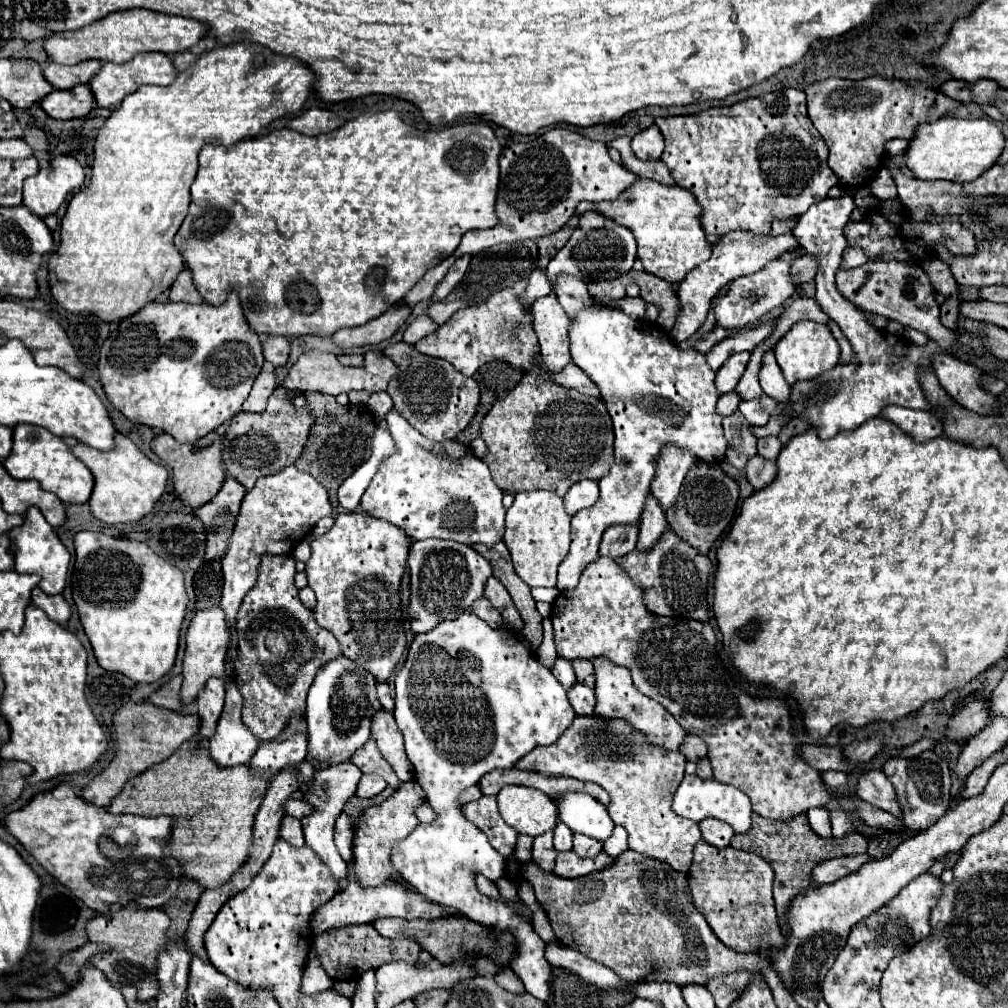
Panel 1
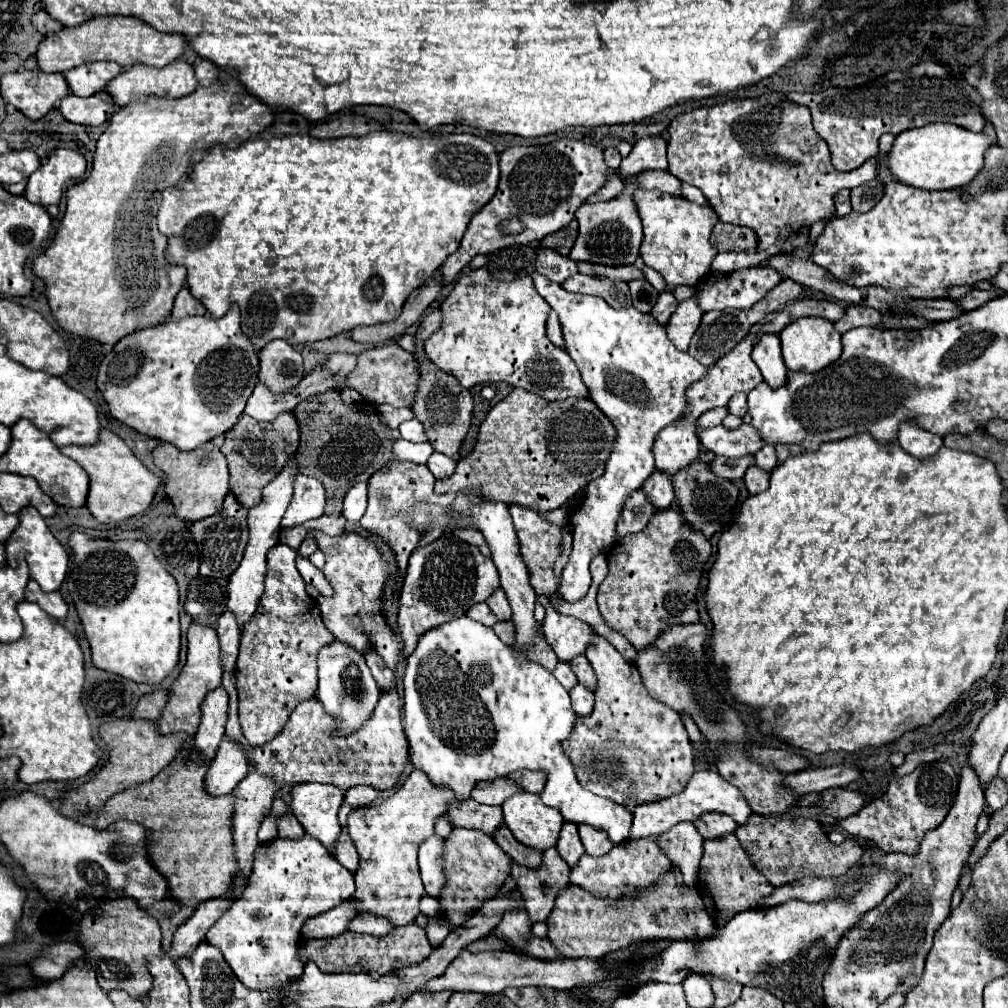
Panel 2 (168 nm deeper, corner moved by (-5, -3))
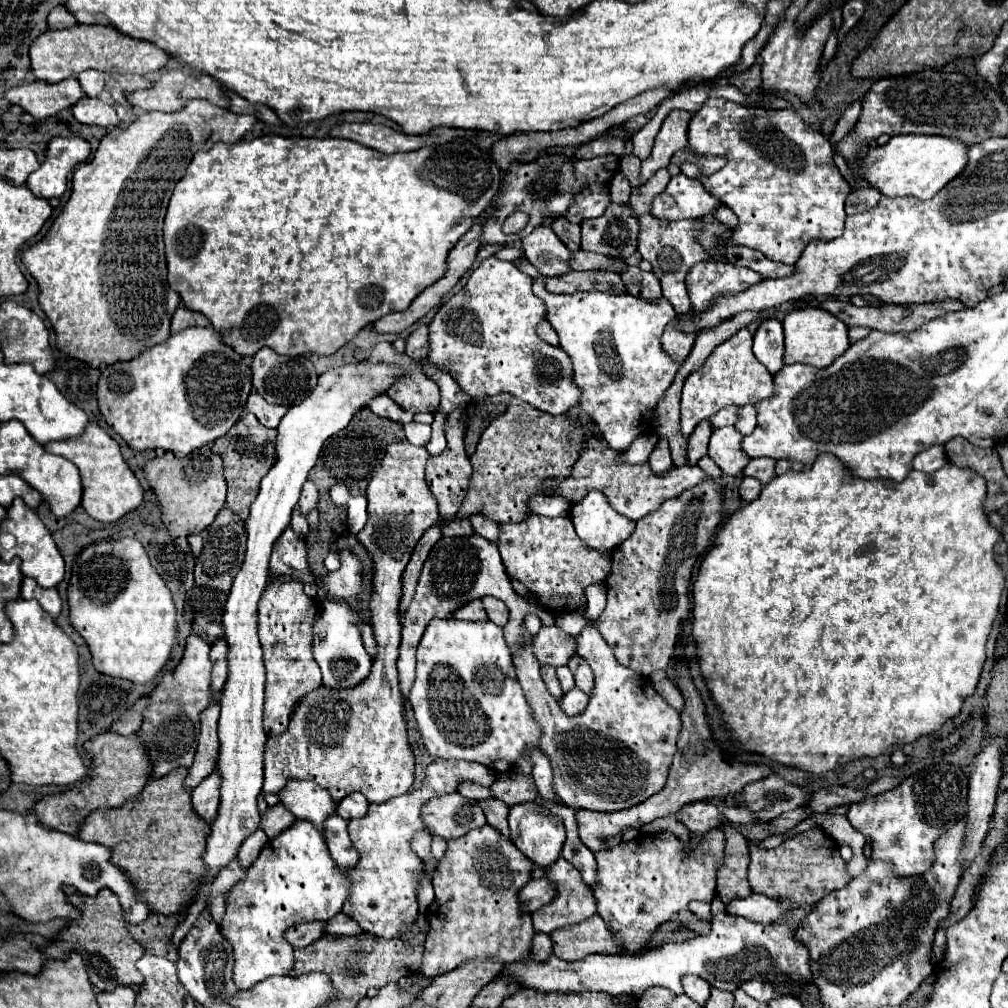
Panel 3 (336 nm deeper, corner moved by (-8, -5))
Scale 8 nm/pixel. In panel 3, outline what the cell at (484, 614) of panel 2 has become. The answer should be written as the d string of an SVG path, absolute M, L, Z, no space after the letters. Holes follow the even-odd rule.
M476 598L476 600L460 606L460 610L456 610L454 618L458 618L458 620L486 620L486 612L482 608L482 600Z

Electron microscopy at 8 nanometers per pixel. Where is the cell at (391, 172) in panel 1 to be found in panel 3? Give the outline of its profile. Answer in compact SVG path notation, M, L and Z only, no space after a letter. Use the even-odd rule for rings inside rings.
M276 134L238 144L218 142L208 152L196 152L186 168L184 178L174 186L164 218L168 284L180 294L182 304L188 310L204 314L212 326L220 330L226 346L242 356L254 356L264 346L272 348L276 354L286 356L298 356L306 352L328 356L338 352L364 326L374 324L392 310L406 310L424 288L440 280L440 276L446 272L448 252L470 230L474 220L490 206L492 198L498 194L500 184L500 168L494 164L490 154L480 152L470 142L450 142L438 148L420 148L404 154L380 154L378 150L370 150L352 140L284 138Z

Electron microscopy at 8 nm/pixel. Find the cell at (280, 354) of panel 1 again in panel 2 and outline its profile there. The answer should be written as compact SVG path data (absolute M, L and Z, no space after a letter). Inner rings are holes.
M273 340L259 352L259 378L271 392L289 392L303 378L301 354L285 340Z

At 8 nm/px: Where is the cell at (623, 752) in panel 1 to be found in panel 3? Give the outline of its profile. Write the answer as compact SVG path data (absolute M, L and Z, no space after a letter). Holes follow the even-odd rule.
M514 774L510 780L496 780L490 792L492 792L492 798L502 800L508 806L532 802L538 794L532 776L522 776L522 774Z

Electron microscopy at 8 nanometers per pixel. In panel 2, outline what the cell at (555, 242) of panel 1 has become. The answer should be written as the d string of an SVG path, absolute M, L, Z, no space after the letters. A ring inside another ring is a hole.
M573 220L573 224L569 224L569 228L565 228L561 232L555 232L553 236L545 236L545 240L541 240L539 246L555 250L561 256L567 256L571 252L571 246L573 246L575 238L577 238L577 220Z

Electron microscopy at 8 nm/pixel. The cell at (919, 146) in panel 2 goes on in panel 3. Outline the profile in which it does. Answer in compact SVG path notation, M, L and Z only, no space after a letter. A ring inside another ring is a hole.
M892 136L884 146L868 148L866 156L860 160L862 178L870 182L886 198L896 196L914 196L920 200L932 198L940 192L968 162L968 146L956 138L938 138L938 136Z

